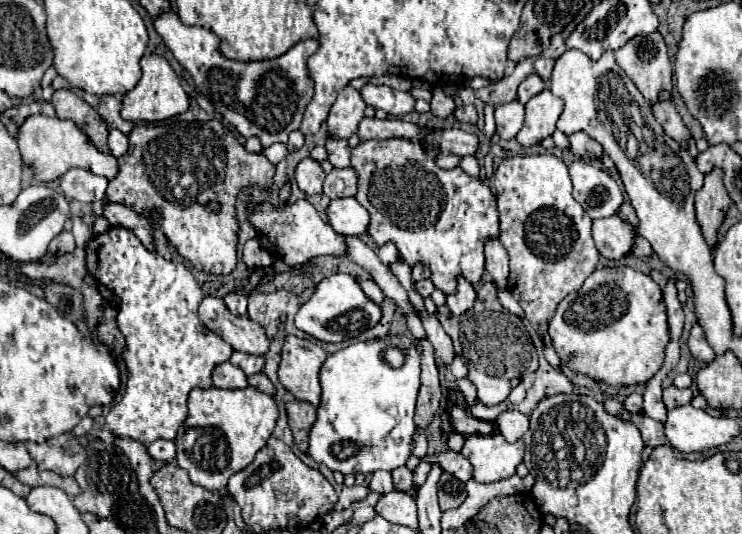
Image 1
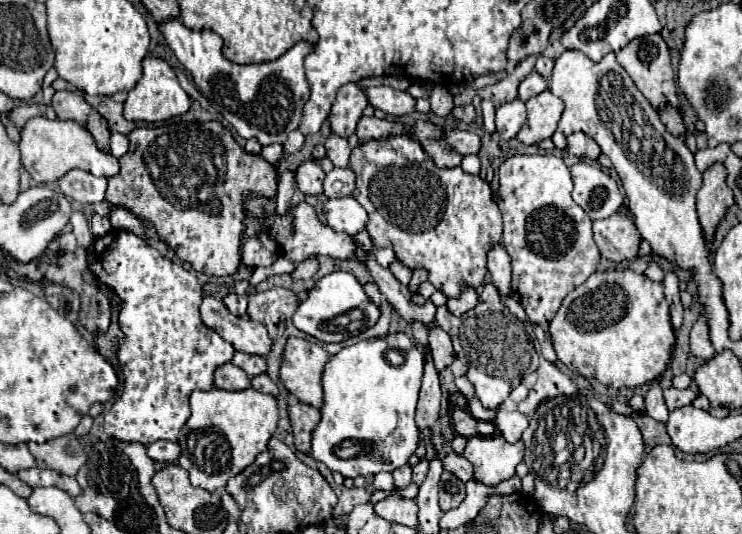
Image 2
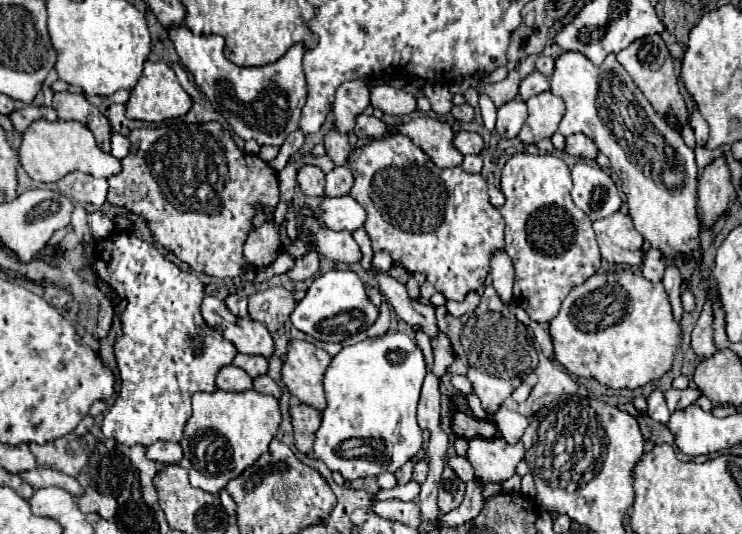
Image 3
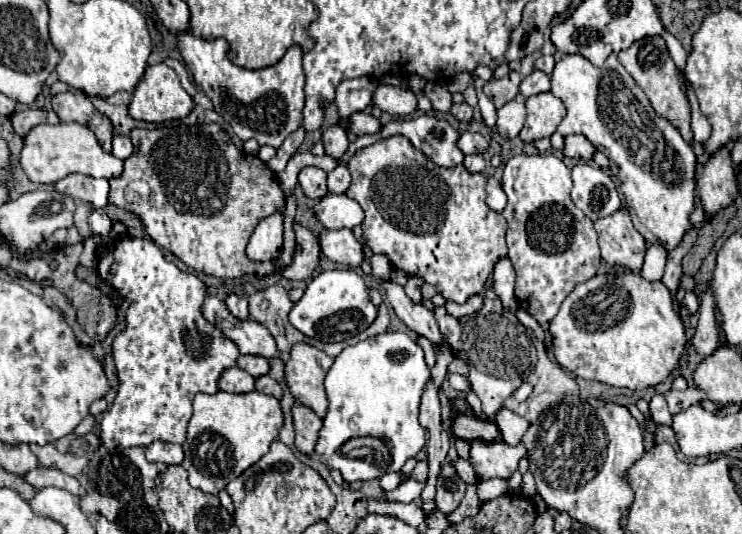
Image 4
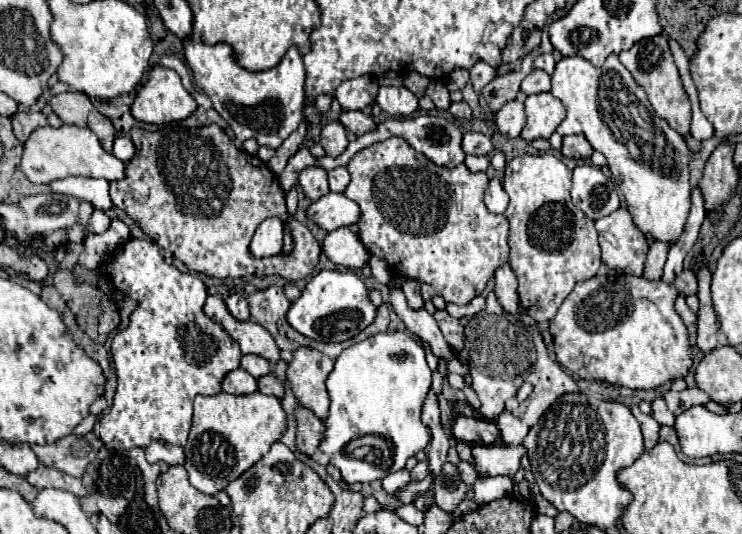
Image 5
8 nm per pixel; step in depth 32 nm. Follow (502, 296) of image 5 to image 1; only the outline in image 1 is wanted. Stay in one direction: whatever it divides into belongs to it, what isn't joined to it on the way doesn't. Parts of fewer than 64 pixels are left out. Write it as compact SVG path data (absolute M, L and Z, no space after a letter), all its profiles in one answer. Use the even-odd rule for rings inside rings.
M488 240L486 244L486 270L492 274L494 284L502 290L508 290L508 274L510 274L510 264L508 264L508 252L498 240Z

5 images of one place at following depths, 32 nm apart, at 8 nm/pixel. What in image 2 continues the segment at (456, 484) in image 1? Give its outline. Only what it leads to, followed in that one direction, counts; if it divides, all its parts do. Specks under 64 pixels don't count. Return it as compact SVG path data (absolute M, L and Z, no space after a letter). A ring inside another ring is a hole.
M444 470L442 480L440 480L440 508L442 512L448 512L452 508L458 508L464 500L464 482L458 480L452 472Z

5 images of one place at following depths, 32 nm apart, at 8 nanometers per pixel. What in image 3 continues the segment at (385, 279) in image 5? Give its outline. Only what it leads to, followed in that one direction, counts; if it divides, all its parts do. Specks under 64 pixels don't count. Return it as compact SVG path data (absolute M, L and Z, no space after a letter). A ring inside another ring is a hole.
M376 252L372 258L372 265L378 272L389 272L392 265L392 258L389 252Z

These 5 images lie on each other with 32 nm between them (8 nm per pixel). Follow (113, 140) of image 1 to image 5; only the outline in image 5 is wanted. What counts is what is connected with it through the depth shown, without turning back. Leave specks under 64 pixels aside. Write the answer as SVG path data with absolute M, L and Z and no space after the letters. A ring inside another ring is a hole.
M118 136L118 138L114 140L114 152L112 152L112 154L114 154L118 160L128 162L128 160L134 158L136 148L134 148L134 144L132 144L132 140L130 140L128 136Z

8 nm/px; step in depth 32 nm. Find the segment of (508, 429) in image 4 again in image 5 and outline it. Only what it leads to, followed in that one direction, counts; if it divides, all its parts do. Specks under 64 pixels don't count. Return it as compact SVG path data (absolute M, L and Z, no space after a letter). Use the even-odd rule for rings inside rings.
M504 410L500 416L498 416L498 428L500 428L500 434L502 434L502 442L508 444L508 446L520 446L528 434L528 426L516 418L514 414L510 414L508 410Z

